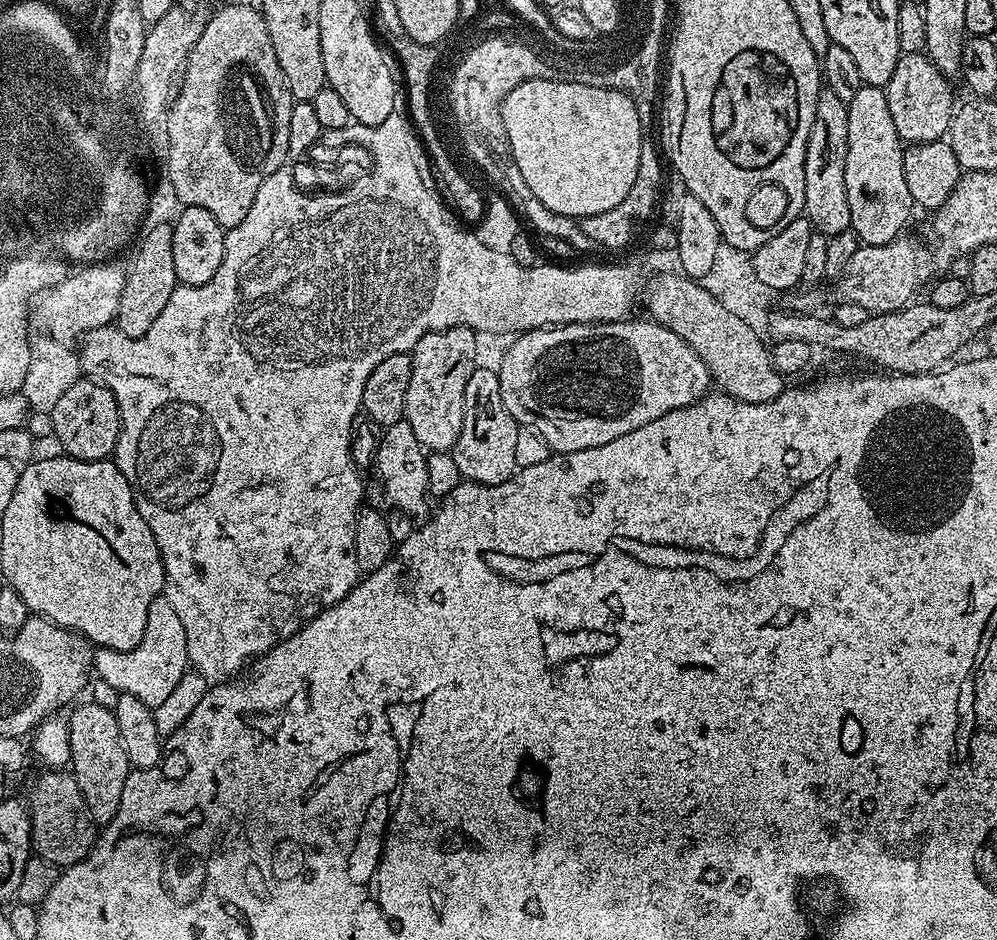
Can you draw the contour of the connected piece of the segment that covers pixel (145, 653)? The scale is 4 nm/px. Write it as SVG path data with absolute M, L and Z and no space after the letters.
M163 594L154 598L154 602L150 602L150 614L146 614L146 630L142 634L142 642L138 642L138 646L134 646L134 650L119 652L109 648L96 648L94 652L95 675L96 672L100 675L100 680L106 687L113 688L113 693L121 696L138 698L138 702L146 702L146 706L153 710L162 706L162 702L166 702L166 698L170 698L174 686L178 686L178 682L182 680L189 668L186 629L183 628L174 606L170 606L170 602Z

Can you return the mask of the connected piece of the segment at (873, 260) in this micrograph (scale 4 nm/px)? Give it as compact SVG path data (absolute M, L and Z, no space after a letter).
M897 238L886 242L882 246L863 245L854 250L854 258L839 273L840 281L836 284L836 292L843 302L858 302L869 314L898 311L913 303L916 291L924 280L924 271L928 268L928 252L916 240L904 240Z

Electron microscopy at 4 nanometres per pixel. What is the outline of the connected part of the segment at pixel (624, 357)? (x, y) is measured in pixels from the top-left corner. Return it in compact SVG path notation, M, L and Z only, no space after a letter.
M651 318L636 320L615 320L609 324L560 324L556 328L535 328L529 332L519 333L516 340L504 352L504 357L498 363L498 375L500 377L500 393L506 410L516 420L516 423L532 429L548 444L553 453L573 452L574 450L590 450L594 446L606 446L606 442L614 442L614 438L622 438L622 434L630 434L630 430L638 430L638 426L646 426L646 422L654 422L654 418L662 418L670 410L678 410L690 406L694 401L702 399L709 391L710 377L708 367L690 350L678 334L671 332L666 326L656 323Z

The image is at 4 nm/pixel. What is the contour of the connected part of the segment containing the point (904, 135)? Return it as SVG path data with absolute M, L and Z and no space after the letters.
M906 52L901 55L886 85L890 118L894 118L894 130L898 130L901 141L925 144L947 137L952 113L958 104L958 100L952 97L952 83L924 52Z

